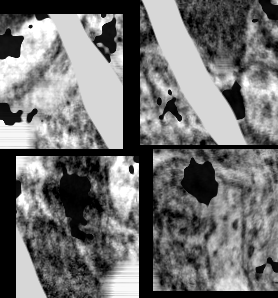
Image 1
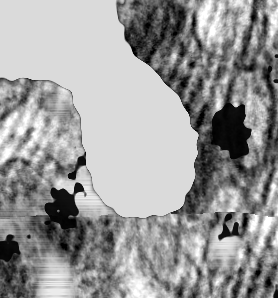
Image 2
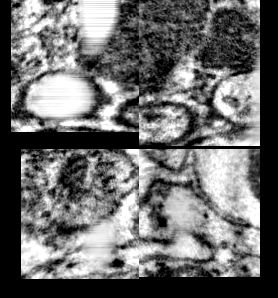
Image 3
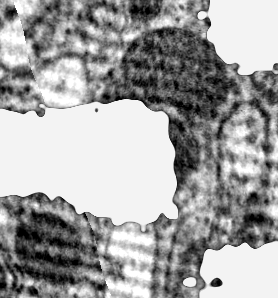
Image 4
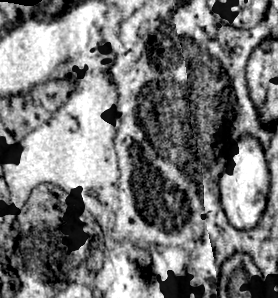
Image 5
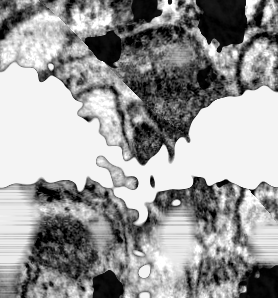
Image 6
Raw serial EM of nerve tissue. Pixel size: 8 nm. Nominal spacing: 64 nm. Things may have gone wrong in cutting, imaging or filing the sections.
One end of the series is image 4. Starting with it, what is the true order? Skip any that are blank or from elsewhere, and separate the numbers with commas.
4, 6, 5, 2, 3, 1

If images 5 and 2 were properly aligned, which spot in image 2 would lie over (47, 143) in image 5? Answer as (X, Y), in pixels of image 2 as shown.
(25, 122)

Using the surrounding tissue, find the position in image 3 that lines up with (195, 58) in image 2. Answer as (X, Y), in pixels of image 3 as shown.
(221, 71)

